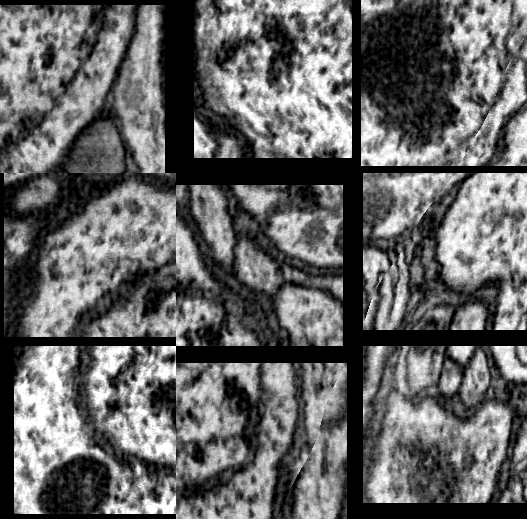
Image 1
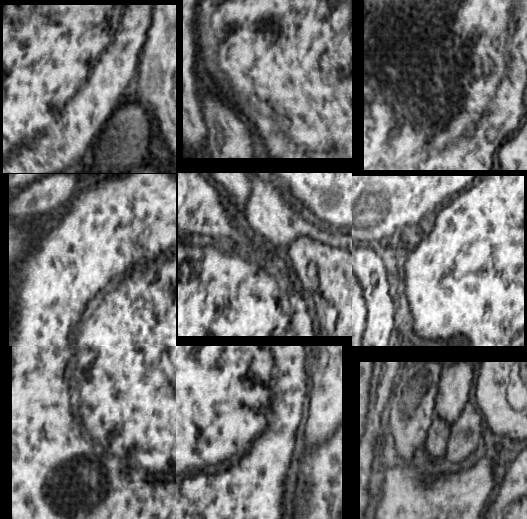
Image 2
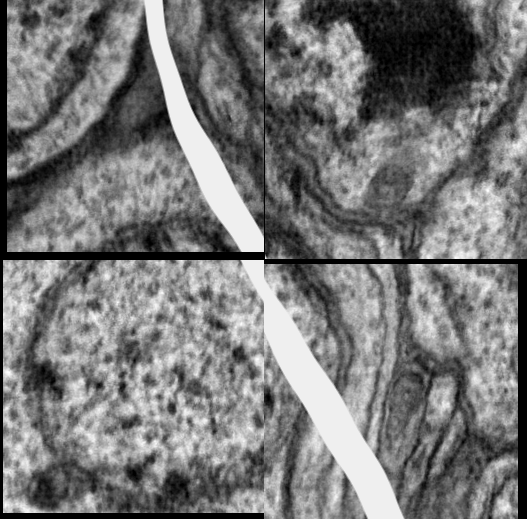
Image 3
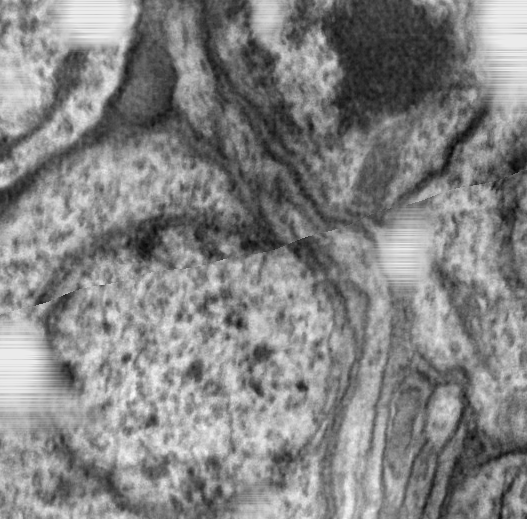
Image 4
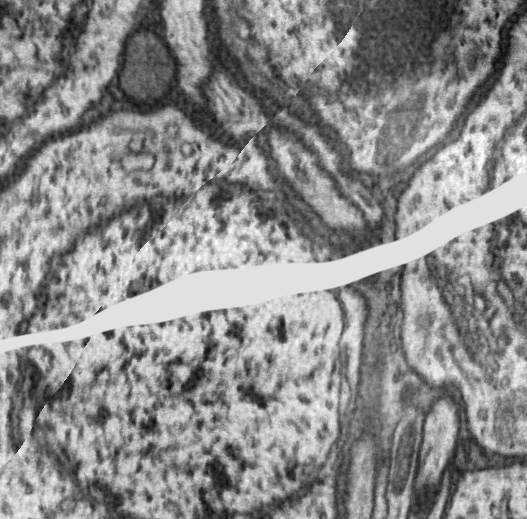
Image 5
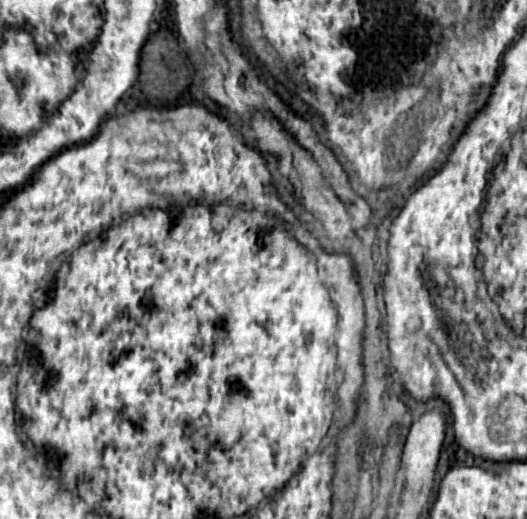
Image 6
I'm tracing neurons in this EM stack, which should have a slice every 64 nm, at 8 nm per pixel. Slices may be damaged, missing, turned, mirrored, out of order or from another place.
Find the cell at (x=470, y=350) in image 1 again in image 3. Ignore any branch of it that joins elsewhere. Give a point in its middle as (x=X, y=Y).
(x=442, y=400)

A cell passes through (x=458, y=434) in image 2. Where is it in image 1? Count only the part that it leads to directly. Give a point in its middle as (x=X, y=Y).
(x=475, y=387)

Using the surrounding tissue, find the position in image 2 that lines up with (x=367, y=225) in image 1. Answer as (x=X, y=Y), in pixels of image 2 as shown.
(x=358, y=233)

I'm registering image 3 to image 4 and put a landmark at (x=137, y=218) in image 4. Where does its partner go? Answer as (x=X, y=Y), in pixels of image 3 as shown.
(x=143, y=211)

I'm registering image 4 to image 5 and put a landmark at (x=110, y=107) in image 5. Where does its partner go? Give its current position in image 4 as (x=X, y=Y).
(x=112, y=122)

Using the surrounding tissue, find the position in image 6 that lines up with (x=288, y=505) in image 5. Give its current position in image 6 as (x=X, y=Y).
(x=273, y=492)

